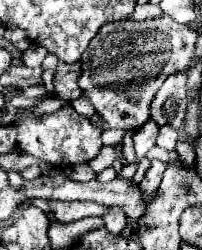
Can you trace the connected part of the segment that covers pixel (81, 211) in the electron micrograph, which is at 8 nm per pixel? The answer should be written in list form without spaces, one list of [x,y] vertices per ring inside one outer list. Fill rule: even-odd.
[[[77,201],[77,203],[51,203],[53,207],[53,215],[61,221],[61,223],[71,223],[89,215],[97,215],[101,217],[107,207],[99,205],[99,203],[91,203],[91,201]]]

